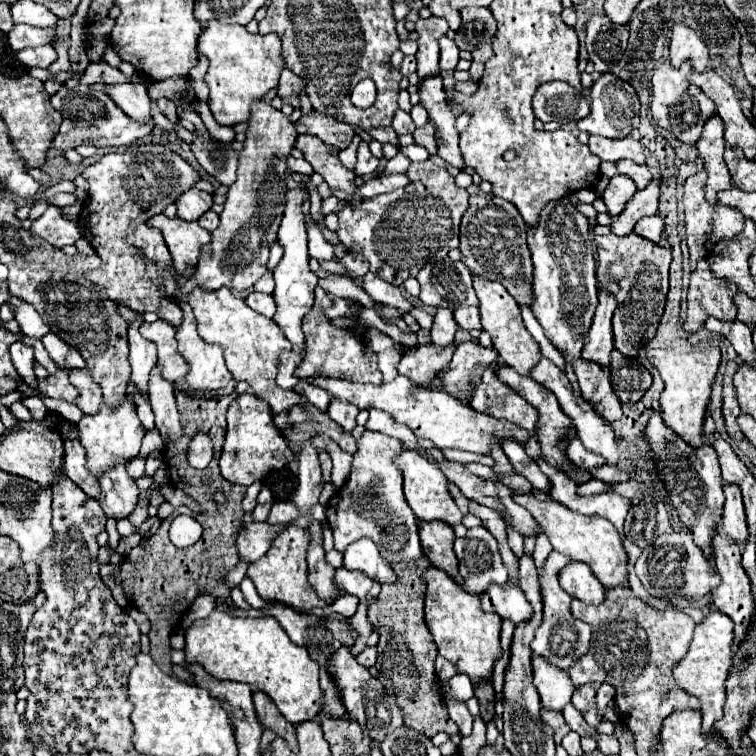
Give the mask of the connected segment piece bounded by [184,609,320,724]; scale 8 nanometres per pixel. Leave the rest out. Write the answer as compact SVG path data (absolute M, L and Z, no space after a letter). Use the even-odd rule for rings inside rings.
M214 609L210 618L190 624L184 654L188 664L200 664L220 680L244 682L250 684L252 690L266 692L292 724L312 720L320 710L320 666L310 660L306 648L296 646L288 638L284 628L271 616L230 616L224 610Z

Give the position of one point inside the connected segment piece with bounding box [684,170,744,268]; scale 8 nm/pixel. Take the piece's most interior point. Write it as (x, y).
(705, 223)

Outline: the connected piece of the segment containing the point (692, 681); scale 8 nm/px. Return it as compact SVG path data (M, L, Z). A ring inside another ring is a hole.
M708 610L708 614L704 616L704 620L700 624L696 624L694 628L694 638L690 642L690 648L686 652L686 656L682 660L676 662L674 668L674 676L678 680L678 684L690 692L692 696L696 696L702 704L702 732L708 734L712 732L712 726L716 720L720 720L722 716L722 708L726 702L726 690L724 690L724 682L728 676L728 668L732 664L732 643L734 634L732 634L732 620L728 616L724 616L720 610Z

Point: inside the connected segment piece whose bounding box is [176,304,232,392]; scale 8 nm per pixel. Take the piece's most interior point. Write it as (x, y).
(208, 371)

